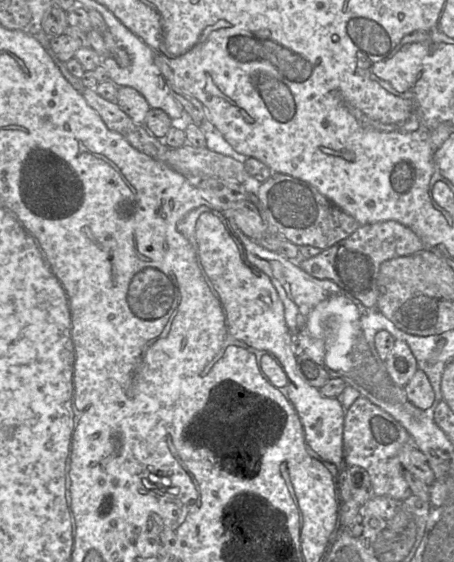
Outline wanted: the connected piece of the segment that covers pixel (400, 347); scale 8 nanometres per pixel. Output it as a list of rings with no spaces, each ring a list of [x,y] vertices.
[[[395,340],[386,367],[392,380],[400,387],[405,387],[418,370],[416,358],[408,344],[402,340]]]

